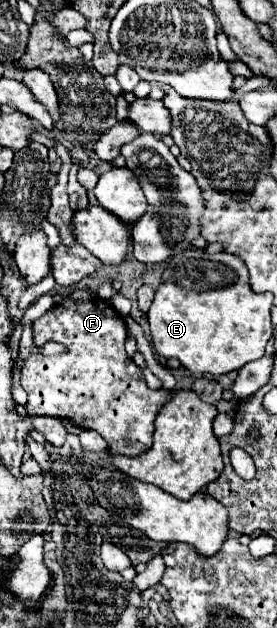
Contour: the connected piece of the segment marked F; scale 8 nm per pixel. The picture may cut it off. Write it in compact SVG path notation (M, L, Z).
M64 300L34 320L32 332L36 346L54 340L66 346L66 352L60 356L32 354L26 360L22 368L22 388L28 394L26 412L30 416L66 418L78 428L96 430L104 436L114 456L146 452L152 446L154 418L172 400L174 390L148 388L140 368L124 350L128 332L120 314L104 300Z

